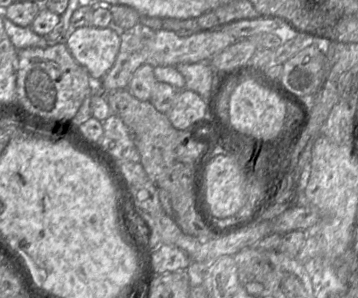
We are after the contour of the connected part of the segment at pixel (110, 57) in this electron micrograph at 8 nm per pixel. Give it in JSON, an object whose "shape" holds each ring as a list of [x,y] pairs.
{"shape":[[[83,26],[70,33],[66,46],[74,60],[99,83],[115,63],[121,39],[113,27]]]}

